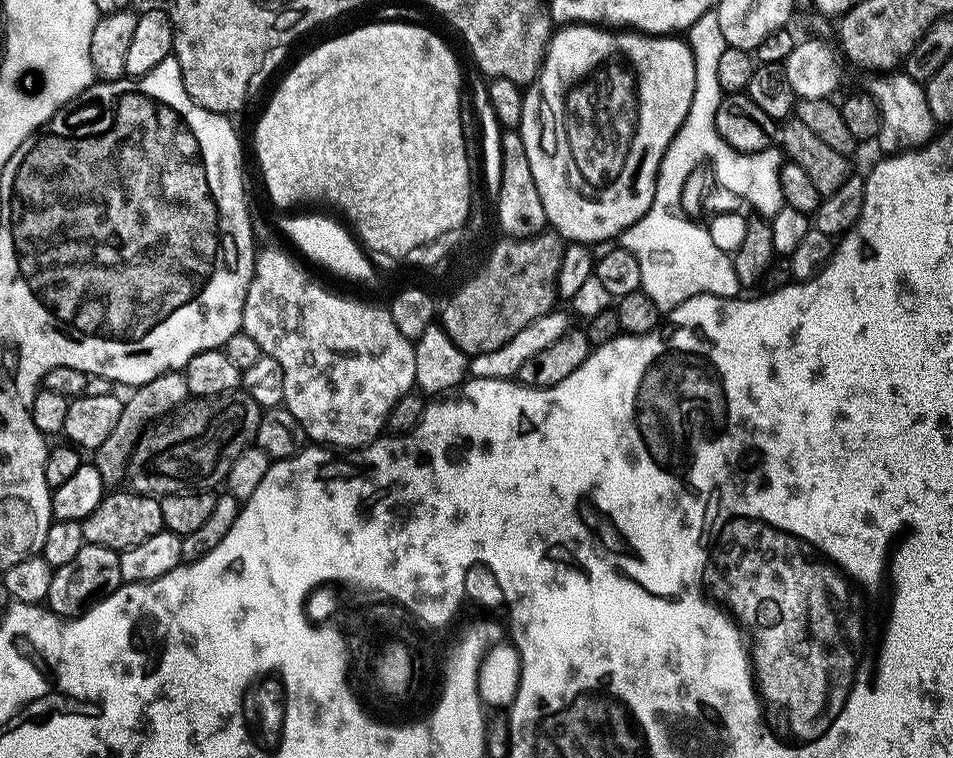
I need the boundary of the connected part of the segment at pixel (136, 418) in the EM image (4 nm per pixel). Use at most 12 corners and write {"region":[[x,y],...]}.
{"region":[[183,371],[139,385],[94,449],[105,489],[125,483],[150,426],[189,399]]}

